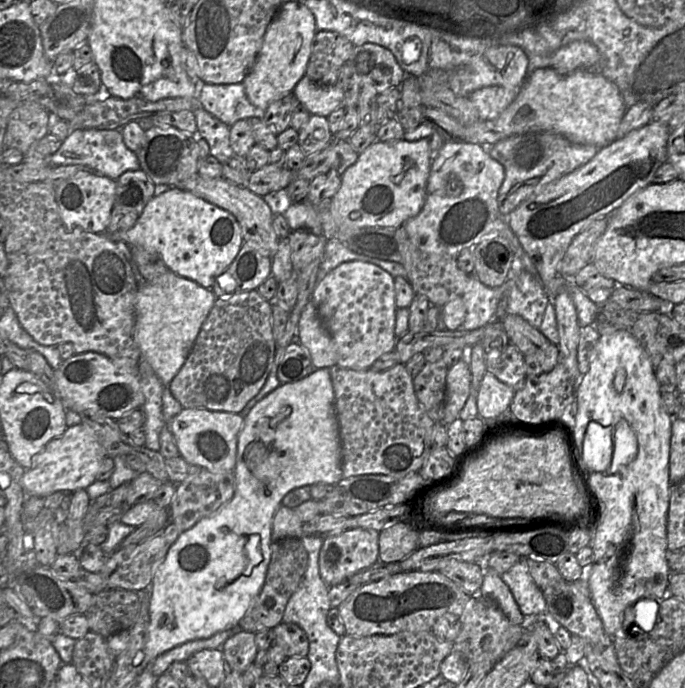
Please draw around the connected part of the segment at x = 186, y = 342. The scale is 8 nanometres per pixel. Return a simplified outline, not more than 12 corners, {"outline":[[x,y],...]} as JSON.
{"outline":[[168,270],[136,289],[133,336],[168,386],[216,297]]}

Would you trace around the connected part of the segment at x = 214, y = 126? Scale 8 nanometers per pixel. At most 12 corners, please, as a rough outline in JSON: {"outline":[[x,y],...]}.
{"outline":[[203,108],[192,110],[196,137],[221,164],[234,156],[230,127]]}

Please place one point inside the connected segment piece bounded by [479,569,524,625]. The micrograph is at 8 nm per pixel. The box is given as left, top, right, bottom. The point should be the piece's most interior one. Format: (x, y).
(493, 586)

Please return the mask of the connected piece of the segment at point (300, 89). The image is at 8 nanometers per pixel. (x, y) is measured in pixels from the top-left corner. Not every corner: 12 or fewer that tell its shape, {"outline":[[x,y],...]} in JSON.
{"outline":[[307,75],[292,93],[311,115],[328,117],[343,105],[343,90]]}

